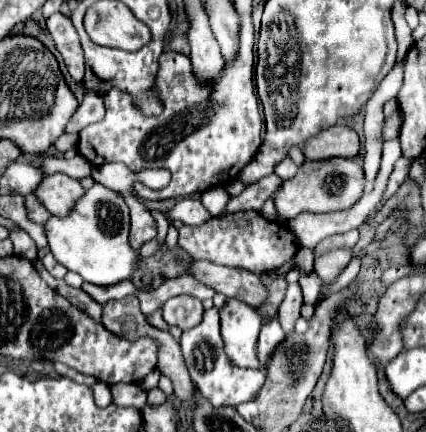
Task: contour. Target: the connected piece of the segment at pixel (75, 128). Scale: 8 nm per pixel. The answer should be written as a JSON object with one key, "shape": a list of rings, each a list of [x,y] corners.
{"shape":[[[87,90],[83,102],[79,104],[75,116],[69,120],[69,124],[65,126],[65,132],[69,134],[79,134],[85,126],[103,120],[105,116],[105,106],[103,106],[103,98],[97,92]]]}

